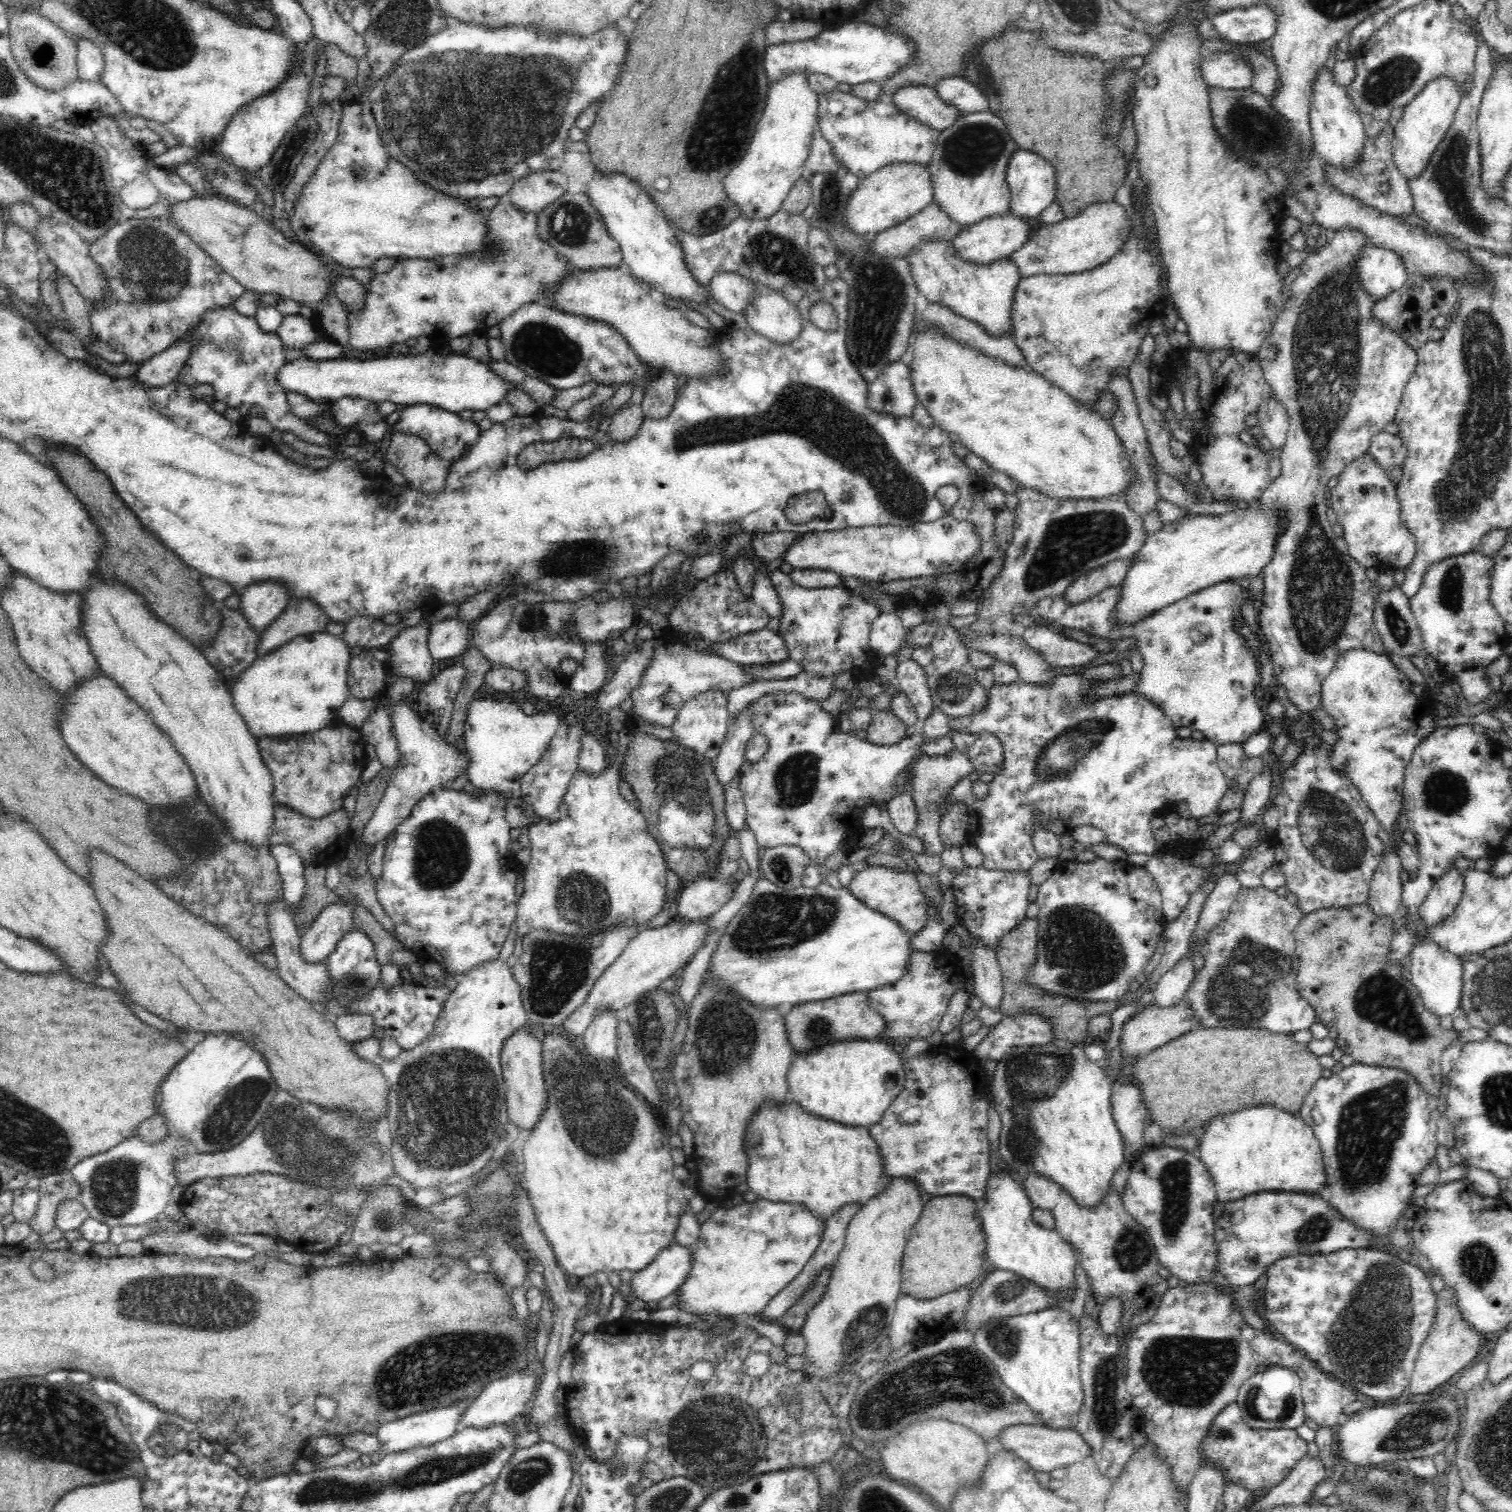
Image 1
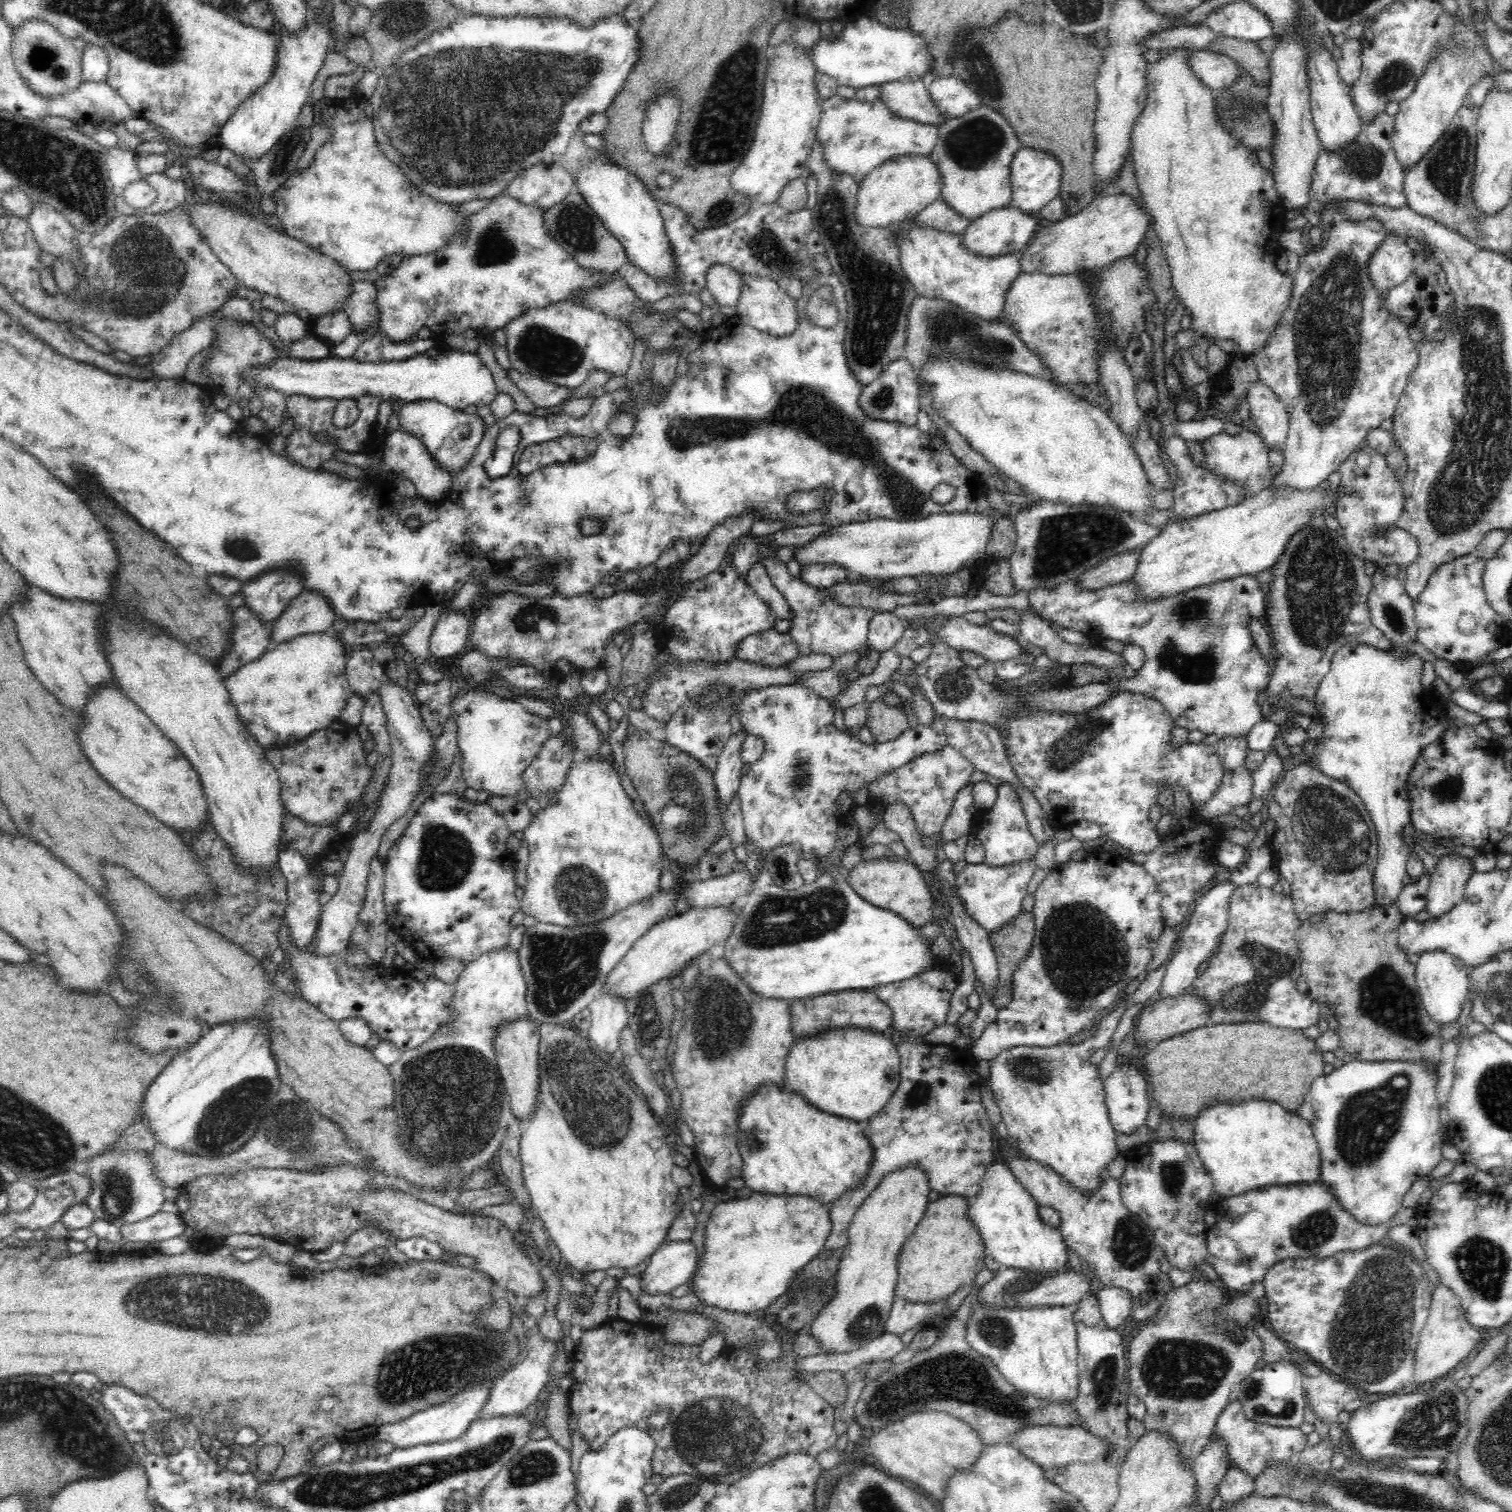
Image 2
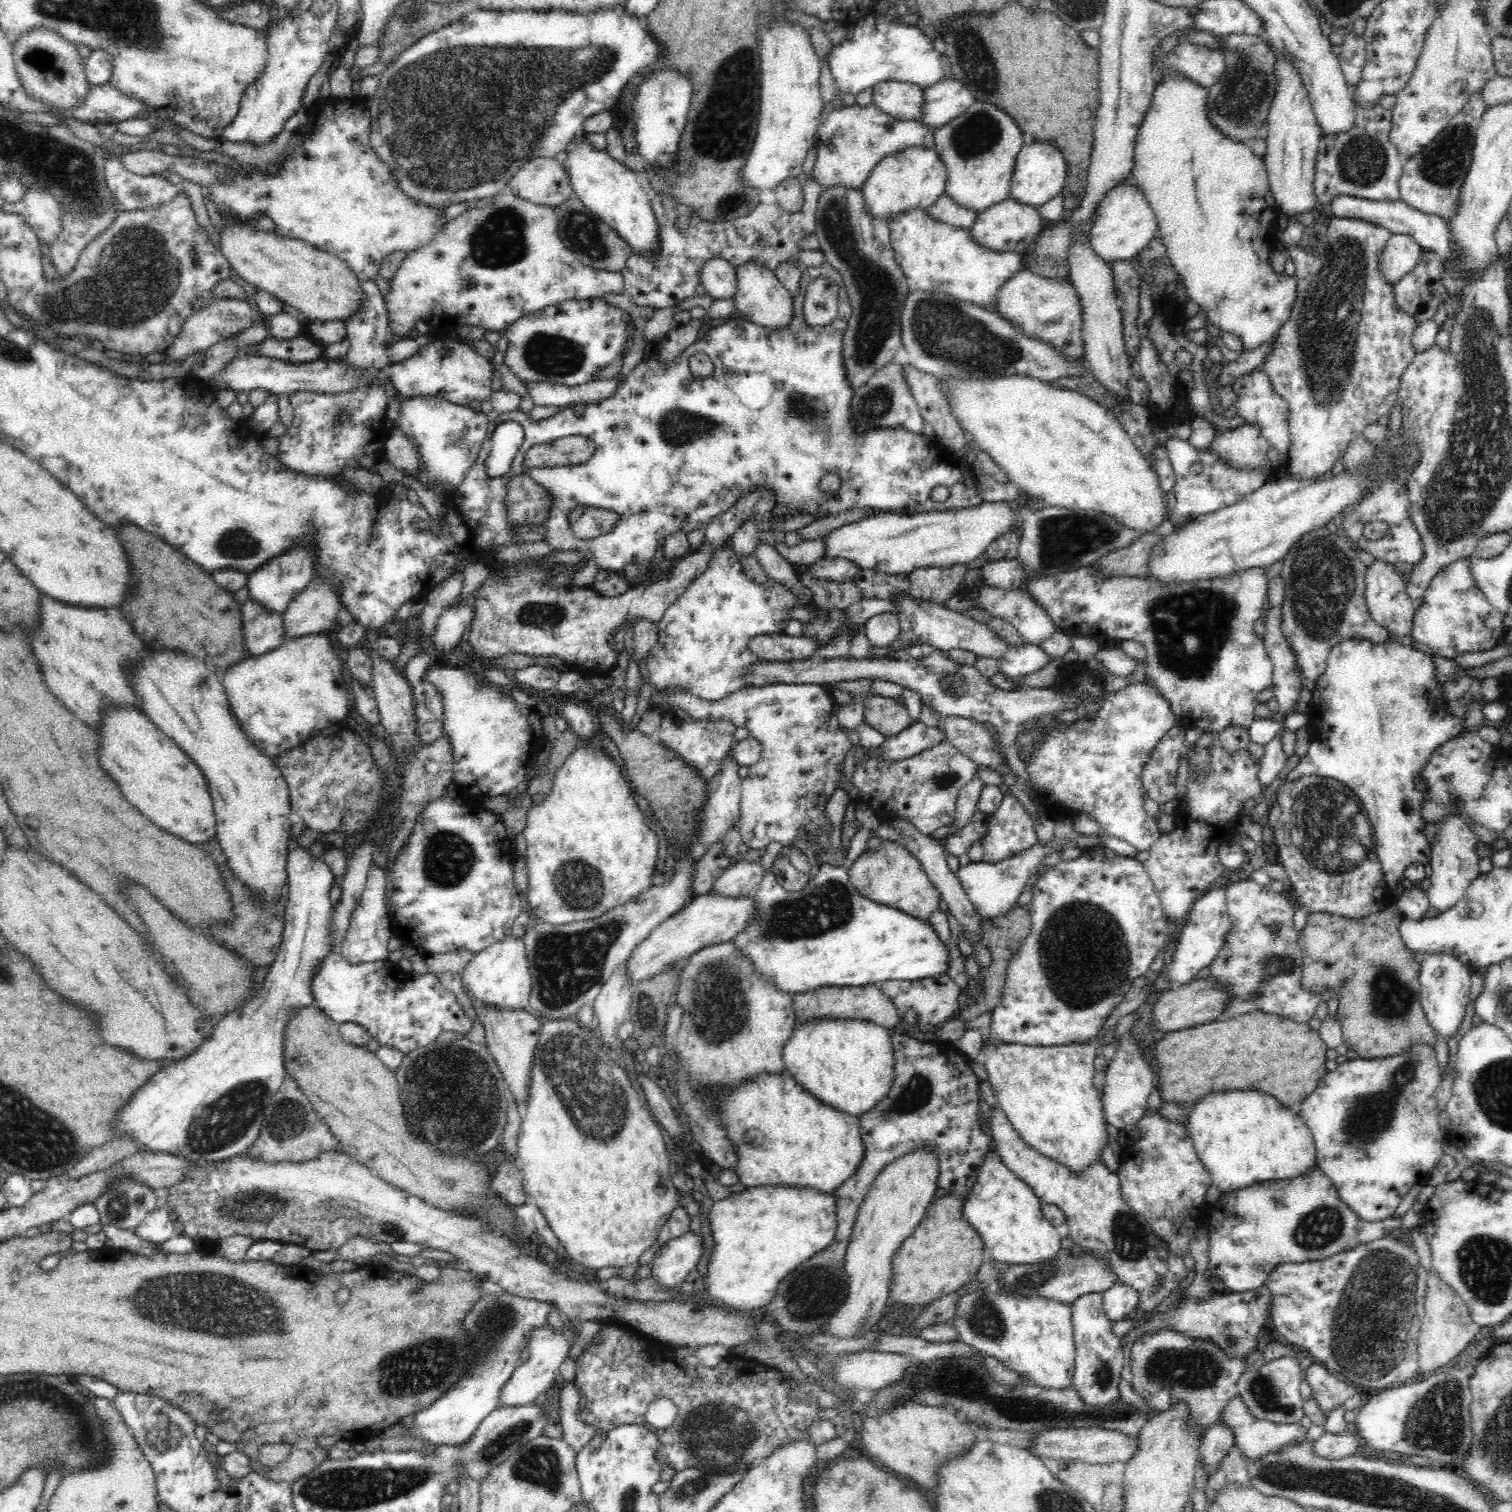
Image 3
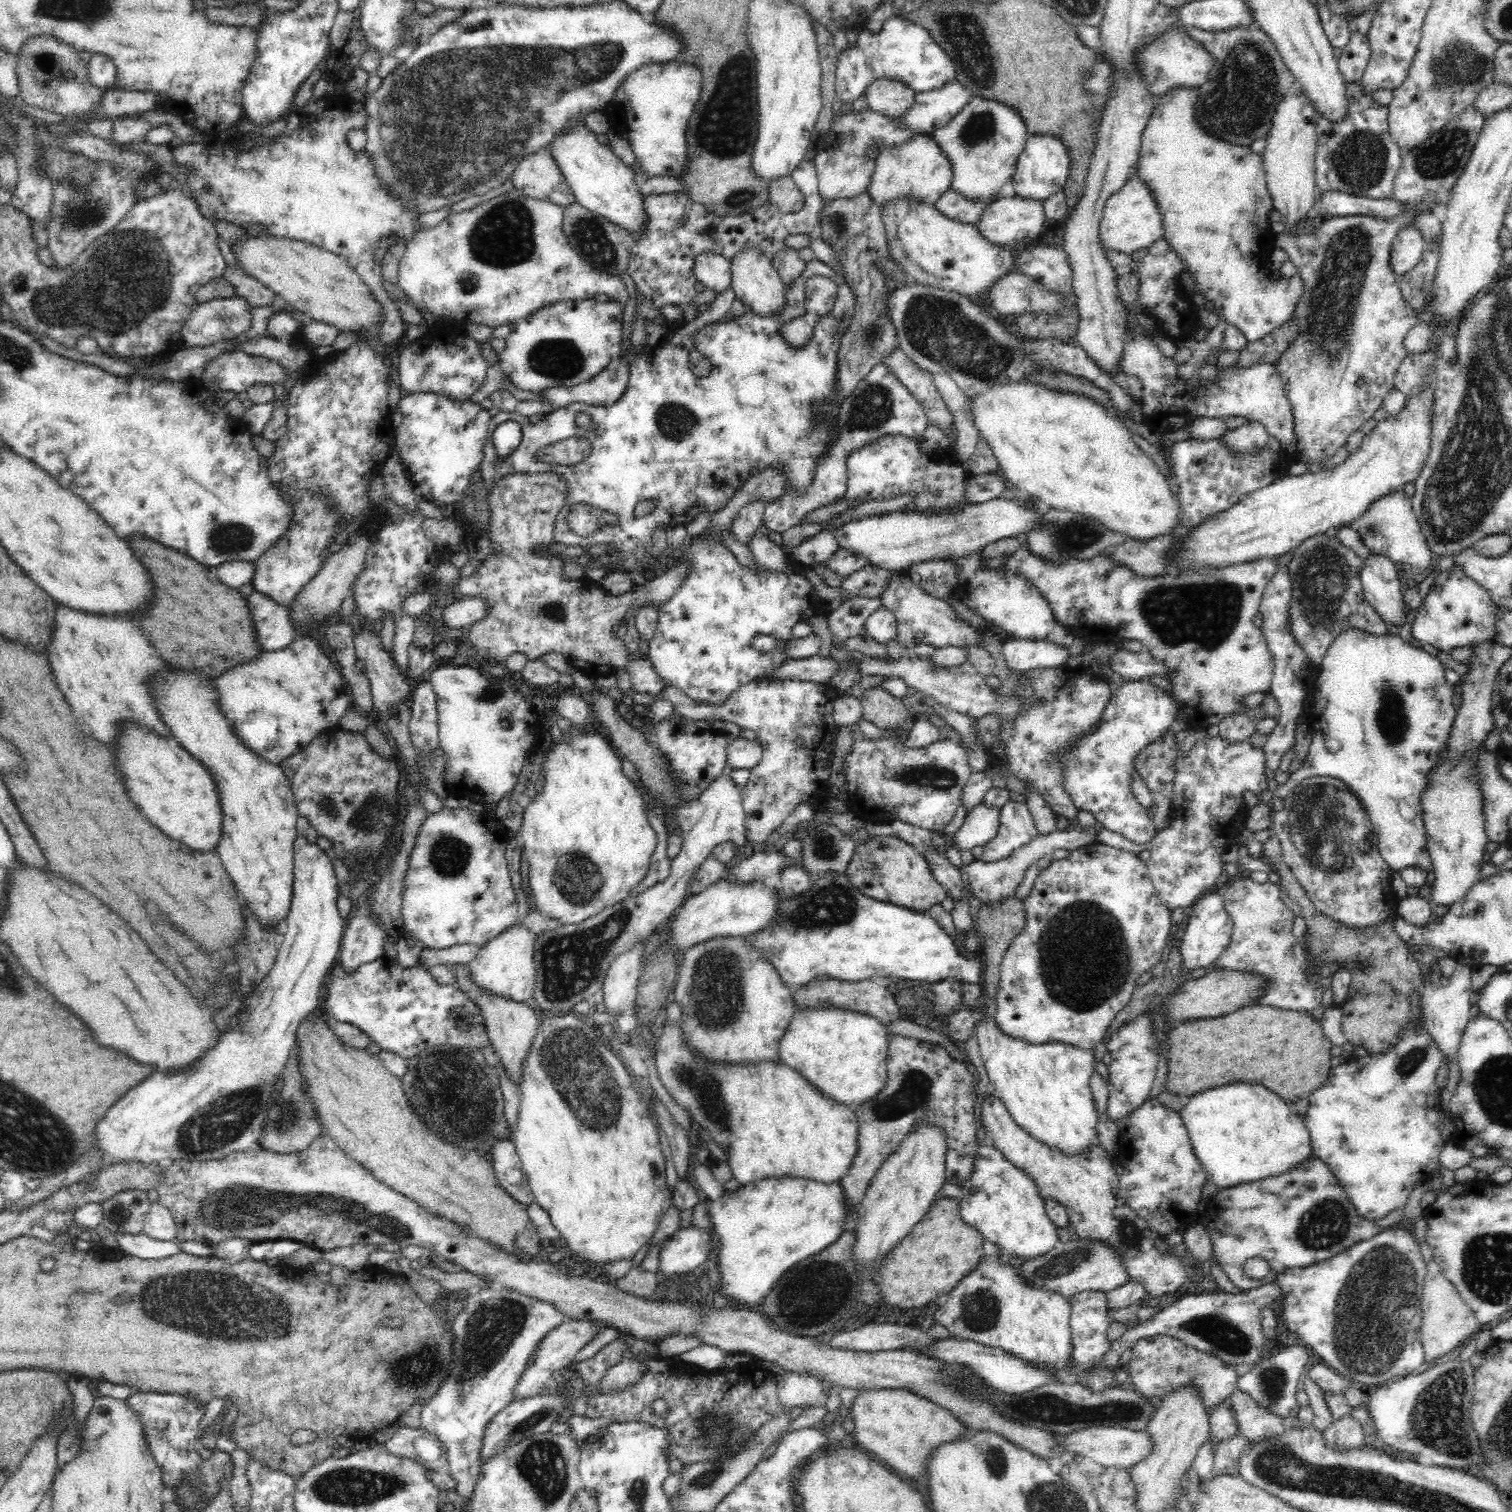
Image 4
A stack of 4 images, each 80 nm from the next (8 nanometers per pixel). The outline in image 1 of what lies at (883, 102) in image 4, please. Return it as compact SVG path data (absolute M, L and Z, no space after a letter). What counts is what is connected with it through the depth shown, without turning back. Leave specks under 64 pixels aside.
M906 85L899 88L889 99L902 112L937 131L950 128L962 115L959 110L946 104L934 89L926 85Z

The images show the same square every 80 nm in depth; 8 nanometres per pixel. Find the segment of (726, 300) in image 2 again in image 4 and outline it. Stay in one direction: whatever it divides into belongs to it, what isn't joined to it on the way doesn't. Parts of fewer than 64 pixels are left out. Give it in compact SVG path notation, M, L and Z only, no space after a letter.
M711 252L698 255L695 260L694 273L706 289L722 294L732 289L731 262L725 256Z

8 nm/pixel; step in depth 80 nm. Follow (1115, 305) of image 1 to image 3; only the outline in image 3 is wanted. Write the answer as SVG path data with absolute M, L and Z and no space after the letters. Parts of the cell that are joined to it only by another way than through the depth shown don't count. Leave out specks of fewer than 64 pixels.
M1023 268L1002 286L998 292L996 312L1008 321L1016 323L1024 336L1035 342L1046 342L1061 353L1066 361L1085 362L1084 337L1082 324L1084 313L1078 291L1069 278L1044 278L1034 275L1028 268Z

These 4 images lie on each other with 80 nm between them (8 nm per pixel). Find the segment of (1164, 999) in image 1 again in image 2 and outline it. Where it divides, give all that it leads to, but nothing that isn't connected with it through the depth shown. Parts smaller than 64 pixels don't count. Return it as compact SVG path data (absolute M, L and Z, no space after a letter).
M1231 879L1221 881L1197 901L1189 925L1183 930L1179 953L1173 956L1164 973L1160 990L1158 990L1160 999L1169 999L1190 990L1198 976L1198 971L1196 971L1198 964L1208 959L1210 952L1218 944L1218 936L1226 930L1227 920L1229 919L1230 898L1232 898L1236 887L1237 885Z

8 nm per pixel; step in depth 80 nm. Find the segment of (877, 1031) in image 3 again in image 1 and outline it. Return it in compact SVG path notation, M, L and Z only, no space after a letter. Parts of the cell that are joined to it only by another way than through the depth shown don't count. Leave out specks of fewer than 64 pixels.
M882 1038L869 1041L836 1041L805 1055L794 1055L787 1074L789 1100L798 1103L806 1113L851 1127L866 1128L878 1124L886 1109L902 1092L905 1080L900 1054L894 1051L892 1043Z

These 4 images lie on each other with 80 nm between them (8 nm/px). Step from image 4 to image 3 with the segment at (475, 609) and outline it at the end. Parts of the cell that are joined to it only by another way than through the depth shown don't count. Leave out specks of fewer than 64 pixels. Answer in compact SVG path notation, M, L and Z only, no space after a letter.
M459 601L458 604L444 609L431 638L436 650L447 653L460 648L462 635L474 620L474 608L469 602Z

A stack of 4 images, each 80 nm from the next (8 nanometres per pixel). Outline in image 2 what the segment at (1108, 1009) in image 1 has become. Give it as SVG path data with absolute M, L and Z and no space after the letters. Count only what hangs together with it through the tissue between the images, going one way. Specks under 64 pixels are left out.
M1022 912L1011 923L989 935L997 955L999 977L992 1004L1006 1008L1013 997L1013 974L1017 966L1029 955L1035 935L1035 918Z

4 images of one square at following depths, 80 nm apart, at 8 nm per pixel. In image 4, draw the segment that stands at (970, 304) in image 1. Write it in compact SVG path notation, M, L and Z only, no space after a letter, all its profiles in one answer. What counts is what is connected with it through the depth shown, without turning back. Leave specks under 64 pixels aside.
M898 199L893 203L888 203L880 208L880 214L882 215L885 231L887 232L887 239L890 249L889 258L900 265L906 273L908 273L916 281L915 285L930 286L932 288L940 288L947 292L954 292L955 294L965 296L967 299L975 298L976 300L983 299L987 303L986 296L990 294L990 290L994 288L994 284L998 283L998 280L1002 280L1002 277L1006 277L1016 271L1015 260L1017 253L1007 249L1006 247L998 247L986 240L986 238L980 235L978 227L976 225L962 224L955 220L950 220L946 215L940 214L940 211L936 211L934 205L922 203L922 201L914 201L912 199Z

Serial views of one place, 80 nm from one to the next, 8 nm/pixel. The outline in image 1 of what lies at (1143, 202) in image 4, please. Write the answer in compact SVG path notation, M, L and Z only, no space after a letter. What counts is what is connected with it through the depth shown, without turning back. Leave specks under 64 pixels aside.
M1113 200L1088 205L1076 216L1065 218L1048 227L1042 226L1026 240L1022 248L1007 257L1008 261L1018 267L1022 280L1044 274L1070 275L1090 271L1108 262L1122 248L1120 232L1128 226L1125 216L1124 209Z

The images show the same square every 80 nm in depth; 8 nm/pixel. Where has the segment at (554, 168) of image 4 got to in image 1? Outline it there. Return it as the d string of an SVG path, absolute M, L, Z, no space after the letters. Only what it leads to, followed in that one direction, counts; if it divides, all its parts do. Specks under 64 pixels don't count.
M560 171L527 174L514 183L507 194L516 209L536 215L567 189L566 176Z

